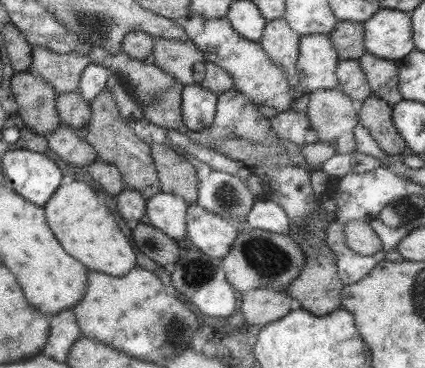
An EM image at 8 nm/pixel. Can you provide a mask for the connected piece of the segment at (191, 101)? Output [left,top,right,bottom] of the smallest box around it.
[181,84,217,130]

